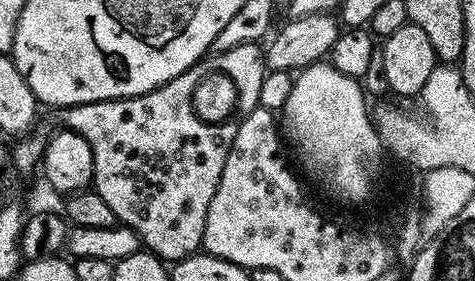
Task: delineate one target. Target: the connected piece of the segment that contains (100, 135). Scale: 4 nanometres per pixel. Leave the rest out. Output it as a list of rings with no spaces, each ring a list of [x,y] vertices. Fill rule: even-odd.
[[[256,42],[239,44],[230,50],[216,52],[203,60],[199,60],[194,66],[190,66],[182,74],[178,74],[178,78],[174,78],[170,82],[166,82],[141,96],[126,96],[122,100],[99,100],[93,104],[74,104],[71,108],[63,109],[63,127],[78,133],[82,138],[86,138],[86,142],[90,142],[90,150],[94,154],[95,192],[102,194],[102,198],[106,201],[106,206],[110,206],[110,210],[114,210],[117,221],[126,225],[130,230],[134,230],[138,234],[141,245],[147,251],[160,257],[161,260],[175,262],[187,256],[194,256],[201,251],[204,242],[204,231],[206,230],[206,214],[210,210],[210,202],[214,202],[214,190],[218,190],[218,182],[222,178],[222,166],[226,166],[226,158],[230,154],[230,146],[234,146],[234,138],[238,134],[238,126],[240,125],[239,119],[224,119],[231,112],[237,112],[243,117],[246,114],[250,114],[255,108],[260,107],[258,93],[262,91],[262,78],[265,71],[266,56],[262,51],[261,45]]]

